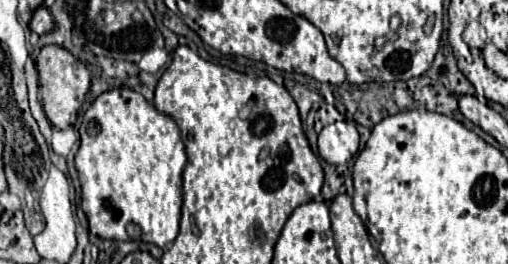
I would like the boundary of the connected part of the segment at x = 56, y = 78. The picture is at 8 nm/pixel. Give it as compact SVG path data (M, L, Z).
M43 46L35 60L35 66L39 72L43 110L55 128L65 130L67 126L71 126L77 120L77 112L89 90L89 70L83 62L79 62L75 56L71 56L61 46Z

